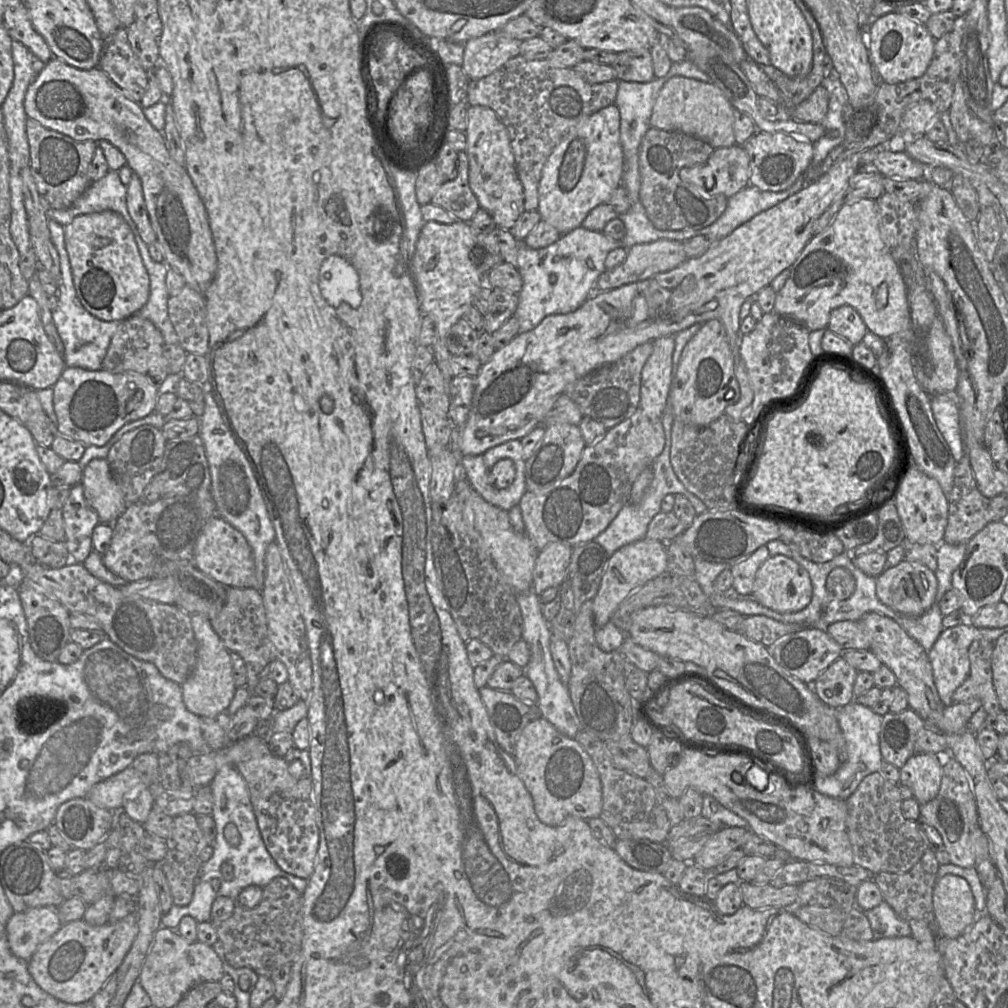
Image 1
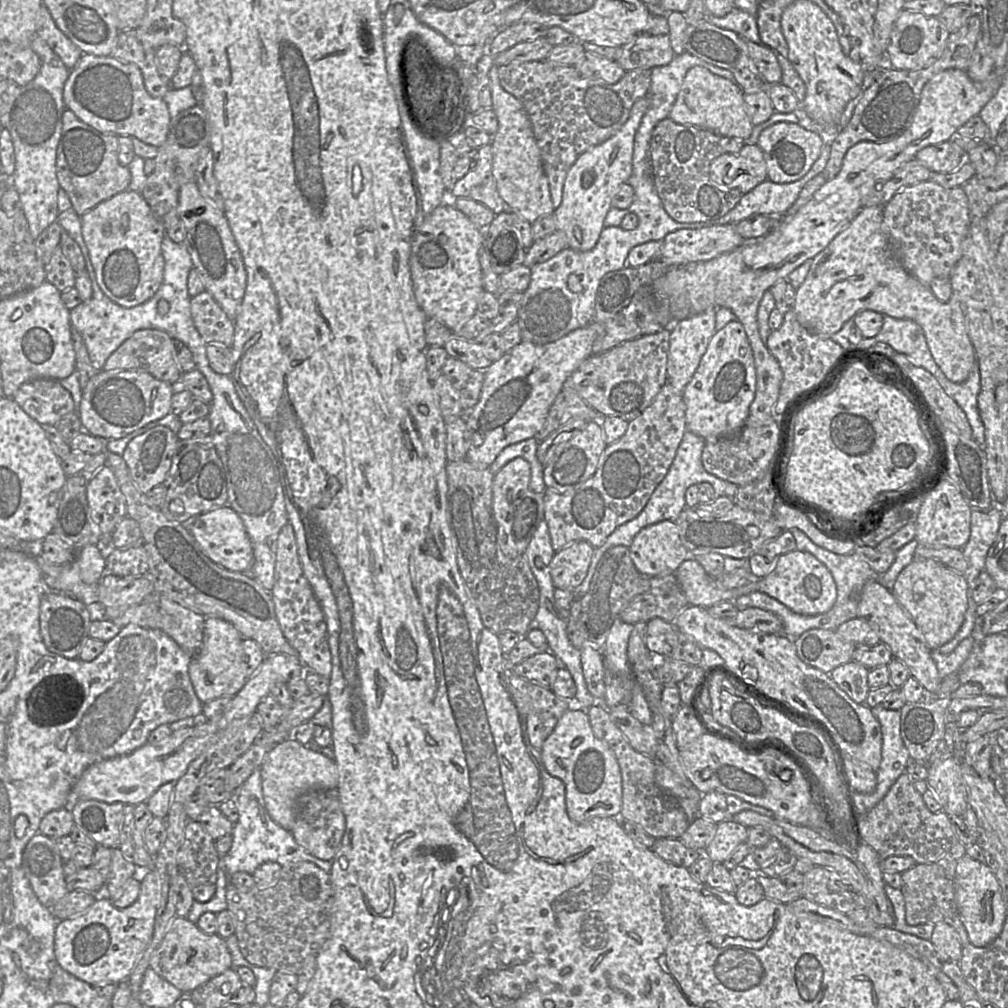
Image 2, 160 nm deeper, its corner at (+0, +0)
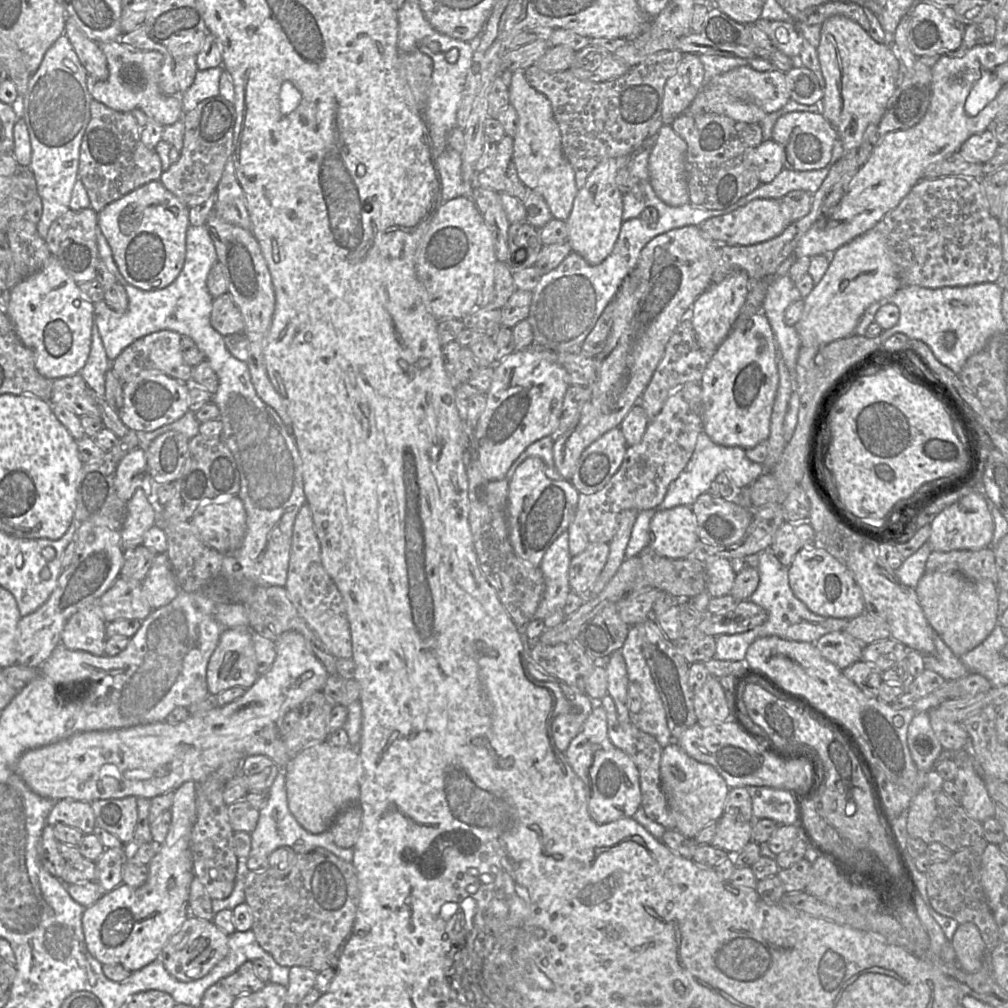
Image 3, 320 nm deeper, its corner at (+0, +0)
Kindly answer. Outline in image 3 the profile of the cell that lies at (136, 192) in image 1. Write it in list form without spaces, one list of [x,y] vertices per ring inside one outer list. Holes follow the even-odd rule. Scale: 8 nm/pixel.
[[[222,95],[200,102],[182,115],[185,132],[179,158],[163,171],[159,180],[190,209],[215,193],[226,164],[235,151],[237,115],[234,104]]]

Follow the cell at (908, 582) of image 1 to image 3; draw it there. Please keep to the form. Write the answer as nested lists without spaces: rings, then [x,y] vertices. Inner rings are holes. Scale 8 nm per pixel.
[[[936,570],[925,573],[915,591],[930,626],[956,656],[976,648],[998,625],[999,590],[992,580],[970,579],[959,572]]]

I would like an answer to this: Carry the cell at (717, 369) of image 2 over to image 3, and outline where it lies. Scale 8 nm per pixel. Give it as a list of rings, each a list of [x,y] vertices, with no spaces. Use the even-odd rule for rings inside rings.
[[[763,312],[743,317],[735,323],[708,362],[701,381],[703,432],[715,444],[742,449],[765,442],[779,375],[777,344]]]

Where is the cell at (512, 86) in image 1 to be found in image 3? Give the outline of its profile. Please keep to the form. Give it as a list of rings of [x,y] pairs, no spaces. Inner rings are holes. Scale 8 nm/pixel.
[[[661,50],[622,76],[605,82],[586,82],[569,71],[544,72],[537,65],[523,71],[528,83],[550,101],[561,134],[562,151],[571,164],[579,187],[604,160],[633,155],[649,137],[652,124],[661,119],[661,100],[667,79],[684,53]]]

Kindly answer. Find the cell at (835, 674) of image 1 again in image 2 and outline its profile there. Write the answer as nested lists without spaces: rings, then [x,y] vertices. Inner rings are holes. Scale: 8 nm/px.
[[[855,661],[842,664],[830,672],[831,678],[852,700],[865,704],[871,688],[868,685],[869,669]]]

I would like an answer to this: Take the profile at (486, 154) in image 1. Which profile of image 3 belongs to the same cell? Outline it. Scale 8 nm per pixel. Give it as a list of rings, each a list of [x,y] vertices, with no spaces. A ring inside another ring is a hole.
[[[513,72],[509,75],[509,105],[517,114],[512,154],[517,175],[526,187],[544,198],[553,219],[566,221],[578,195],[578,185],[562,151],[560,129],[551,103],[528,83],[523,72]]]

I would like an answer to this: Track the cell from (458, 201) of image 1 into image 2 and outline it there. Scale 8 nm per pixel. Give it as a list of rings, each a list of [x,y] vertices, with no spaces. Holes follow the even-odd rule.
[[[490,144],[478,148],[475,166],[449,189],[452,198],[479,202],[496,214],[508,211],[500,197],[493,176],[493,156]]]

